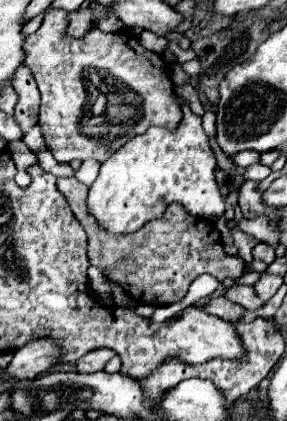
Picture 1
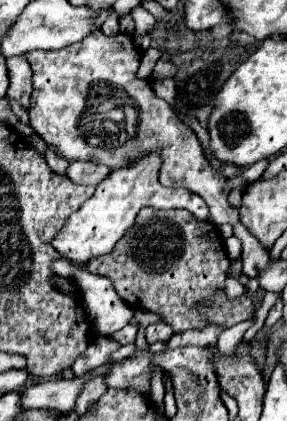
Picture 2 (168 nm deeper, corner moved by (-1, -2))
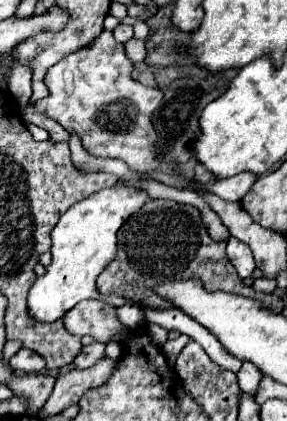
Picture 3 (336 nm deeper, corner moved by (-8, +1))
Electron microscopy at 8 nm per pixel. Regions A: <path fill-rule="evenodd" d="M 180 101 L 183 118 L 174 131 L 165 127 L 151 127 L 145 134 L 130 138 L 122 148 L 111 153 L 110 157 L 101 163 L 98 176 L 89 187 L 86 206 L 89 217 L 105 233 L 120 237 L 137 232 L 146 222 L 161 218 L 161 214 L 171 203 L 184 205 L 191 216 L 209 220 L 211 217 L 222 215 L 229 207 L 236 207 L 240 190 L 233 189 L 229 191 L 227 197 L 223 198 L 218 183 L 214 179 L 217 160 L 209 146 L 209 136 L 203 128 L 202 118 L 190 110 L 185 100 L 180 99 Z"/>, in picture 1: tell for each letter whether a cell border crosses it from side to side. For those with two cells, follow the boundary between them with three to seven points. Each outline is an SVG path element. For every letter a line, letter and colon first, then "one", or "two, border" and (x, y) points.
A: one

